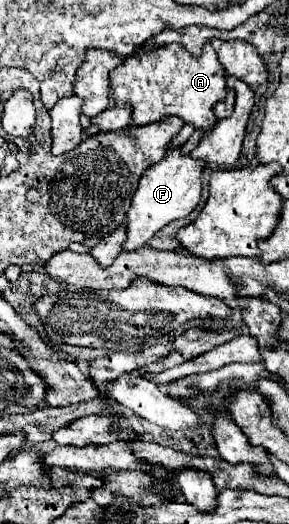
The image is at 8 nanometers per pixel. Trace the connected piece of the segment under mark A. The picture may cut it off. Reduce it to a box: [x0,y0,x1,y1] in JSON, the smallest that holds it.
[109,44,227,132]

